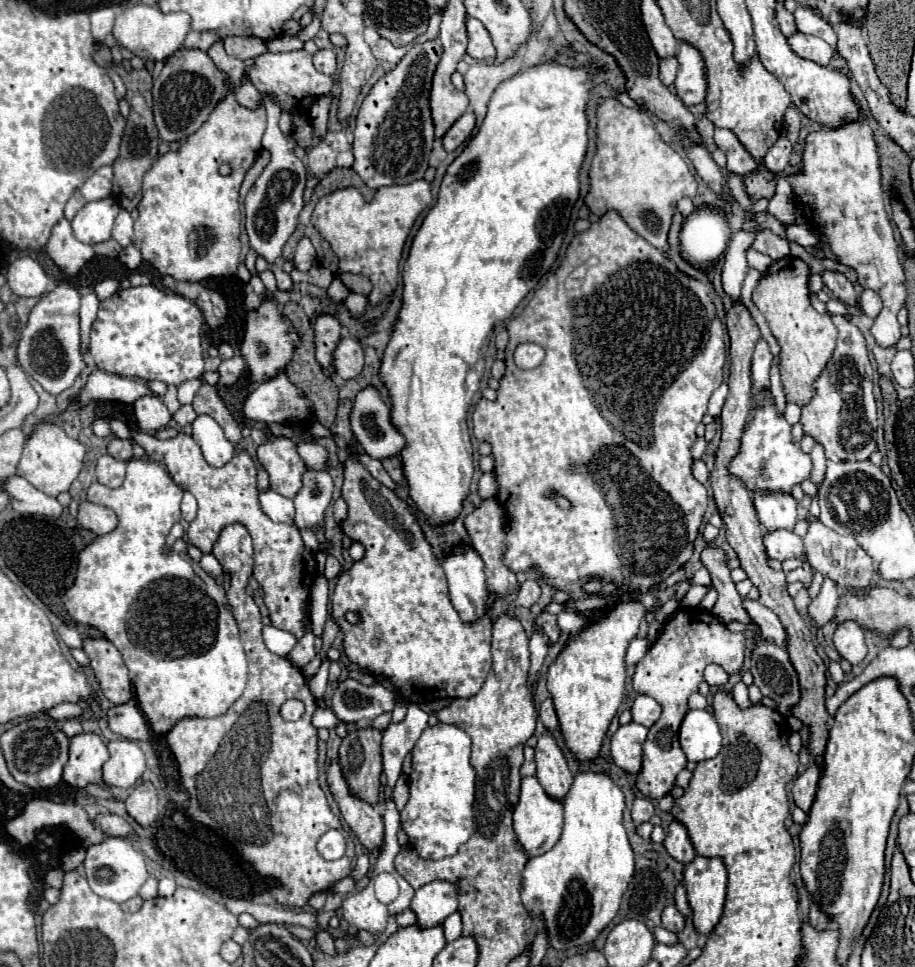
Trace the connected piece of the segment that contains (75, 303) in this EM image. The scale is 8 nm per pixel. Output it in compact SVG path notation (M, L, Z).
M58 284L32 308L28 324L20 332L18 362L50 394L60 394L74 384L84 368L80 354L80 294L70 284Z

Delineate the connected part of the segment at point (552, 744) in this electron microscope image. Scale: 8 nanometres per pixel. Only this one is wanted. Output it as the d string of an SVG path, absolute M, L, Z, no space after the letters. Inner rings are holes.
M546 732L538 738L536 744L536 778L542 784L544 792L554 798L554 800L564 800L564 796L568 794L568 788L572 786L572 774L566 766L564 754L558 748L556 740Z

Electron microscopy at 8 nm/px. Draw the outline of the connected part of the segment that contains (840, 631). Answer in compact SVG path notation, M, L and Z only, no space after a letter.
M844 622L834 632L834 646L838 654L848 660L852 666L860 664L866 658L866 642L864 642L864 630L856 622Z

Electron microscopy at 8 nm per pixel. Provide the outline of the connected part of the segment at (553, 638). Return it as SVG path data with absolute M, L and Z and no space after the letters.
M542 610L536 618L534 618L534 624L548 636L548 644L552 646L552 644L556 644L558 642L558 638L560 638L560 628L558 628L558 616L554 616L554 614L550 614L550 612L546 612L546 610Z

